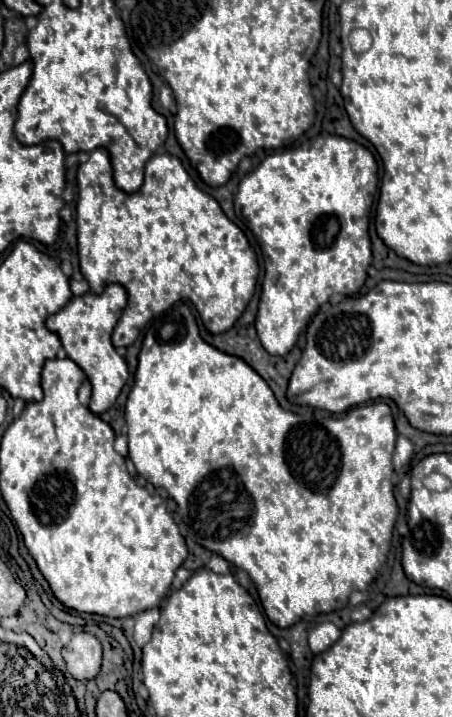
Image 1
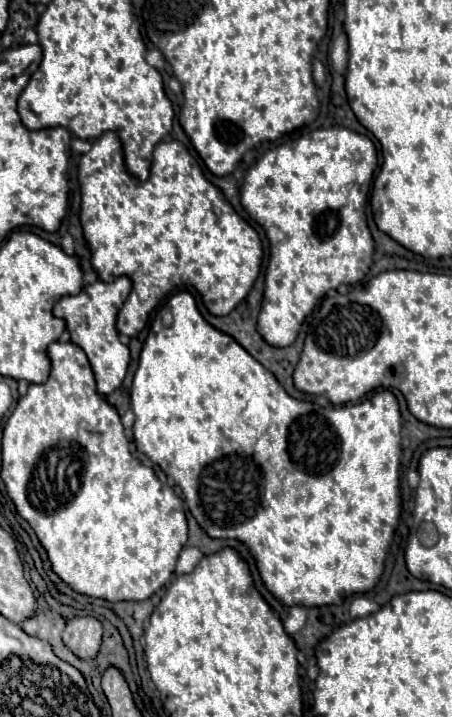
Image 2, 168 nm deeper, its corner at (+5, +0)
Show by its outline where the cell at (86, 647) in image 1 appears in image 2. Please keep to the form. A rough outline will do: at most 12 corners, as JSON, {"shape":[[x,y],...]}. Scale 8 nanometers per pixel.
{"shape":[[72,617],[62,641],[78,657],[96,657],[102,623],[96,617]]}

